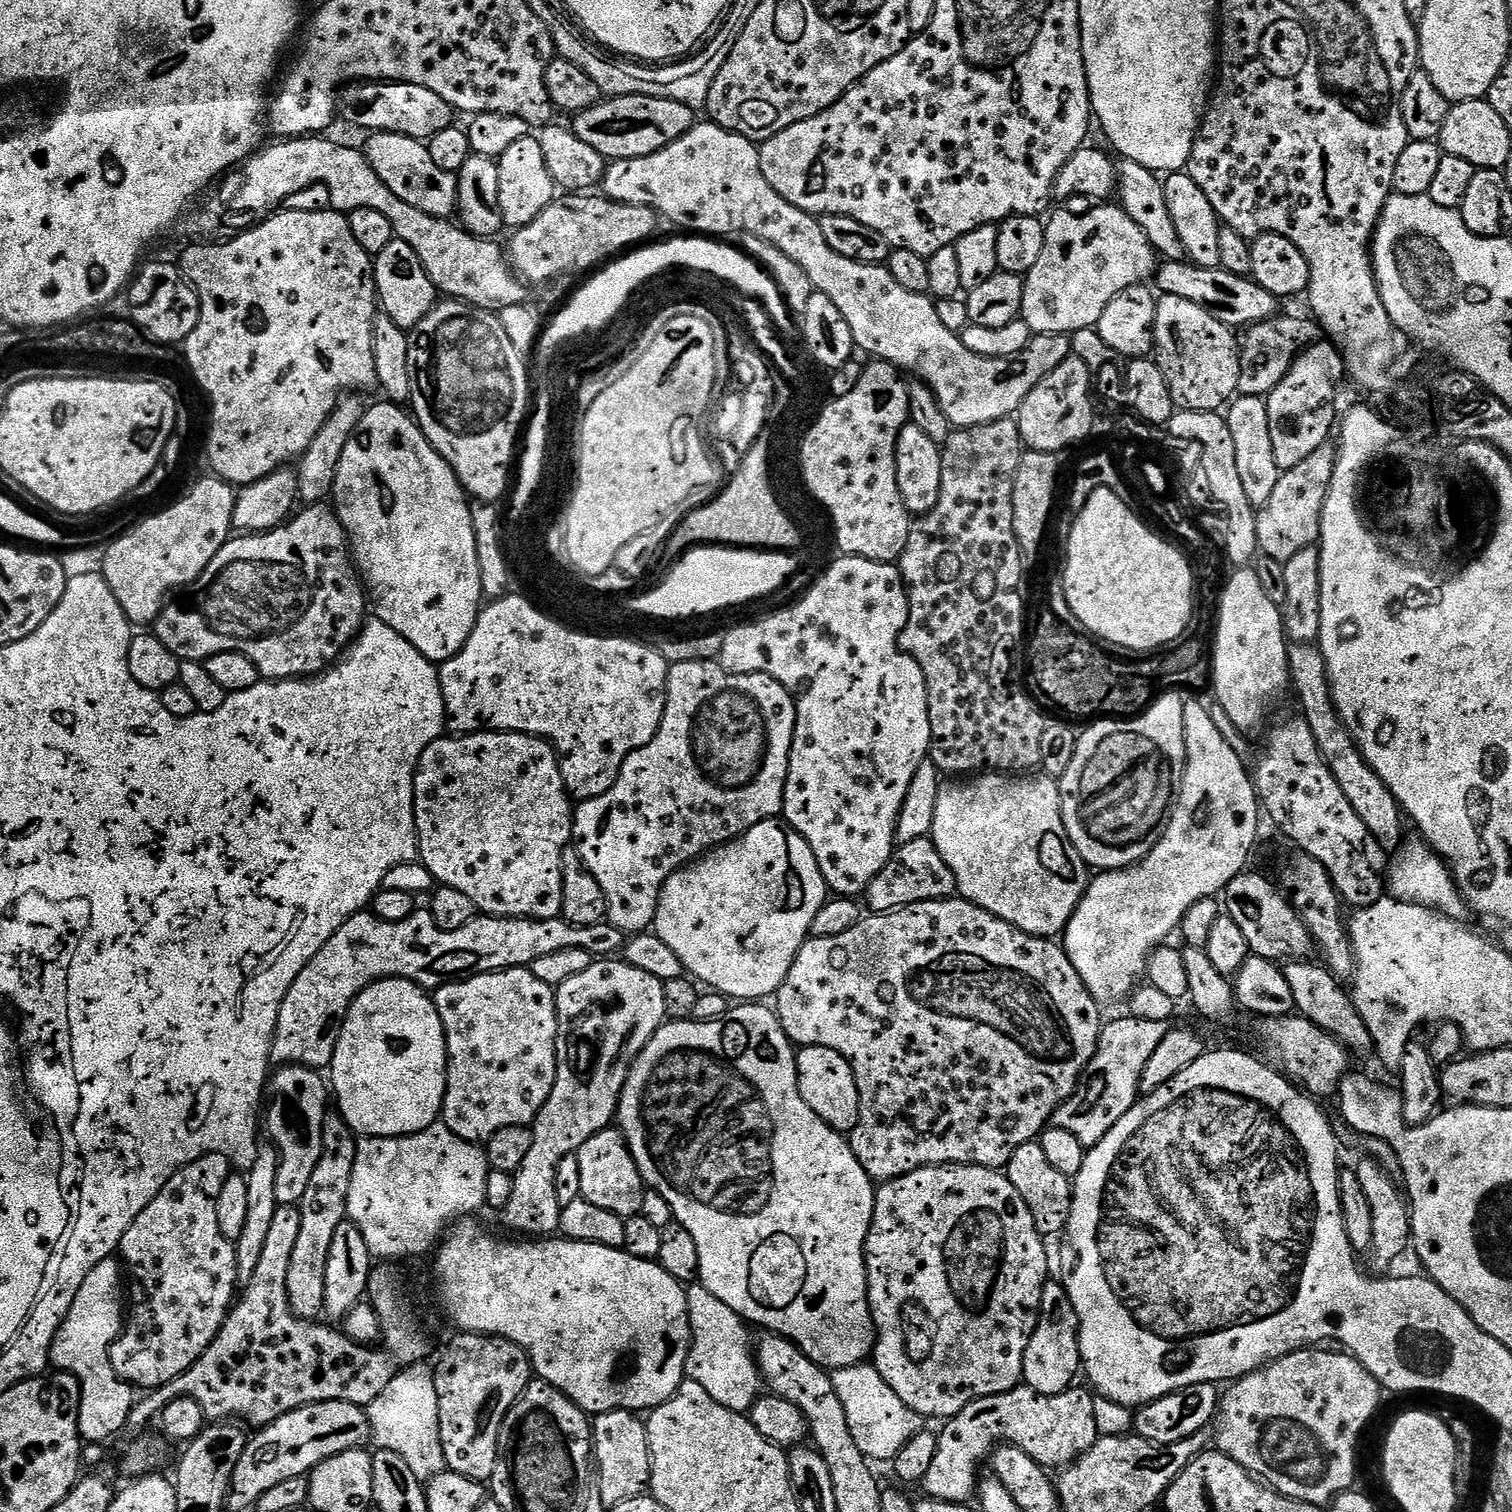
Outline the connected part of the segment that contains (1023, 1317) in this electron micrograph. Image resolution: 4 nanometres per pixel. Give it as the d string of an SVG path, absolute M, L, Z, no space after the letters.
M932 1164L928 1168L919 1168L905 1176L899 1176L893 1180L885 1180L876 1188L872 1225L864 1243L864 1265L868 1275L868 1305L872 1311L872 1321L876 1327L876 1347L872 1350L871 1359L874 1361L874 1367L878 1370L878 1374L882 1374L882 1378L886 1378L886 1386L890 1386L890 1390L894 1390L894 1394L898 1394L898 1398L902 1398L902 1402L906 1402L906 1406L910 1406L910 1410L914 1410L922 1418L928 1418L928 1416L951 1418L957 1416L966 1406L970 1406L970 1402L974 1402L978 1398L1009 1392L1011 1388L1015 1388L1021 1383L1024 1375L1026 1346L1034 1334L1036 1323L1040 1317L1042 1290L1050 1279L1050 1273L1048 1273L1048 1252L1044 1249L1044 1244L1046 1244L1045 1237L1041 1236L1040 1231L1034 1226L1034 1214L1030 1214L1030 1206L1026 1206L1026 1202L1022 1202L1022 1194L1018 1194L1018 1190L1014 1190L1014 1186L1008 1181L1007 1175L995 1168L983 1168L977 1164Z

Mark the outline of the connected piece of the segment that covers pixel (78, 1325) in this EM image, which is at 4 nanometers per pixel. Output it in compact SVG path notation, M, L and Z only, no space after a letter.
M109 1258L98 1262L90 1274L86 1274L86 1282L82 1282L82 1290L78 1290L78 1298L74 1298L74 1306L64 1315L62 1326L52 1343L50 1364L53 1369L69 1372L80 1381L80 1423L92 1428L109 1428L112 1432L125 1431L128 1428L128 1415L132 1413L134 1389L131 1384L120 1380L114 1374L114 1366L110 1366L110 1350L112 1343L124 1330L125 1309L120 1308L120 1276L122 1280L122 1264L119 1259Z

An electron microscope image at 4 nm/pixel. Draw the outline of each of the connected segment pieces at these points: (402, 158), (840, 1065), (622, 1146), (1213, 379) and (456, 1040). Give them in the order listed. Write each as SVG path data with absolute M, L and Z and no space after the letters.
M381 131L378 138L381 152L371 157L372 169L378 178L382 178L382 182L402 198L402 202L410 202L410 206L431 216L451 217L456 212L456 177L451 172L438 170L434 158L430 158L427 143L386 131Z
M804 1046L796 1052L796 1077L802 1098L822 1122L841 1134L851 1134L858 1126L860 1117L860 1099L854 1070L842 1054L829 1048Z
M609 1126L594 1134L594 1138L589 1138L574 1155L578 1158L582 1177L580 1194L583 1200L594 1202L594 1206L602 1206L602 1210L610 1210L610 1214L625 1218L640 1215L646 1185L619 1127Z
M1161 295L1156 302L1154 338L1154 359L1170 386L1172 402L1177 409L1186 412L1220 412L1237 395L1241 341L1237 333L1222 323L1213 312L1206 311L1194 302L1186 302L1186 298Z
M506 968L503 972L487 972L477 976L468 976L465 980L453 980L442 987L435 989L434 999L436 1009L442 1018L444 1037L448 1043L448 1085L444 1095L444 1111L442 1122L458 1138L473 1142L486 1142L498 1130L506 1130L506 1126L518 1126L519 1124L531 1125L536 1115L542 1110L546 1098L550 1098L550 1090L554 1086L556 1077L556 1035L558 1034L558 1018L556 1017L556 994L553 988L546 986L534 978L534 974L528 968Z

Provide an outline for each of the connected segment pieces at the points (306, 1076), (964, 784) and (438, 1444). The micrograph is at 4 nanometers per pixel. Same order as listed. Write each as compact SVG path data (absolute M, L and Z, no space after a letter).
M285 1064L277 1067L271 1073L266 1085L266 1112L268 1108L268 1136L267 1139L280 1155L278 1166L278 1183L274 1186L274 1194L281 1206L299 1205L302 1194L306 1194L306 1186L314 1174L314 1166L318 1166L318 1158L322 1158L322 1126L325 1116L329 1115L330 1088L319 1071L306 1068L303 1064Z
M976 774L971 778L956 778L953 784L941 783L938 790L938 802L934 806L934 822L930 839L942 854L942 862L950 866L950 870L956 879L956 891L963 899L977 904L979 908L984 908L990 914L1002 918L1008 924L1013 924L1018 930L1029 932L1032 936L1042 936L1045 938L1056 938L1063 933L1064 927L1070 922L1078 902L1084 897L1084 892L1088 889L1090 879L1090 869L1084 863L1084 859L1078 854L1078 850L1070 842L1070 838L1064 829L1062 822L1062 810L1060 809L1060 785L1051 776L1043 774Z
M427 1363L413 1364L411 1368L401 1370L390 1382L390 1386L386 1386L386 1390L382 1390L374 1402L366 1405L366 1411L370 1440L376 1448L394 1450L394 1454L399 1454L409 1464L410 1470L419 1480L430 1481L445 1471L436 1378Z

